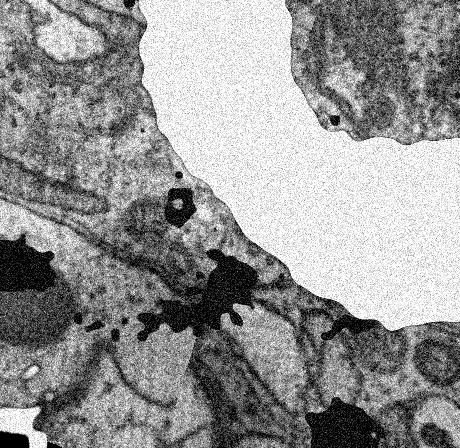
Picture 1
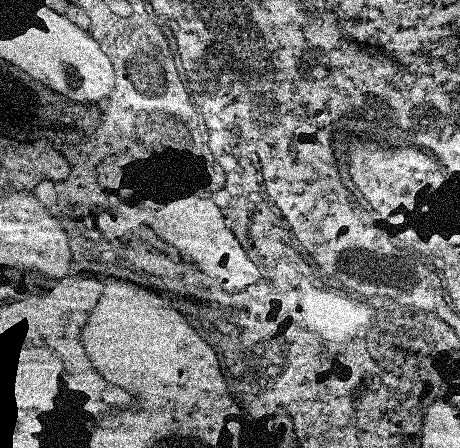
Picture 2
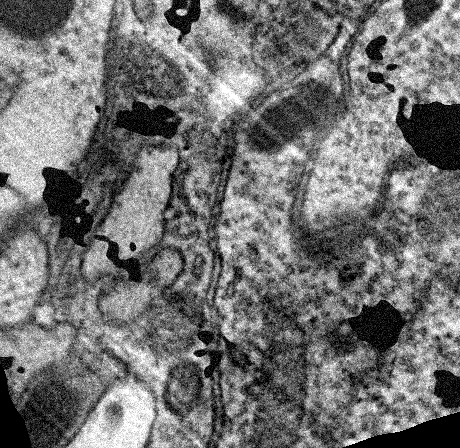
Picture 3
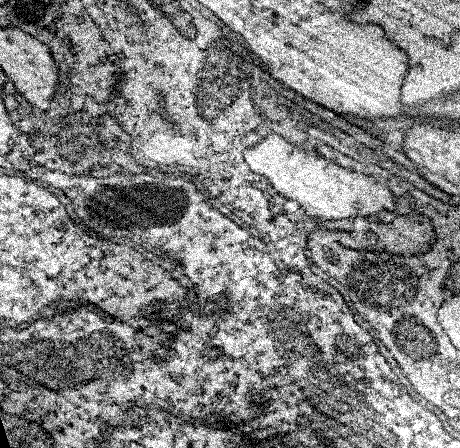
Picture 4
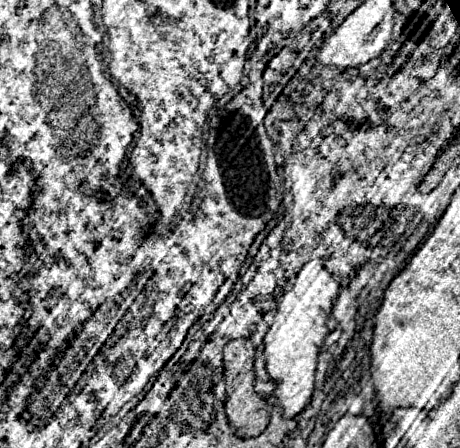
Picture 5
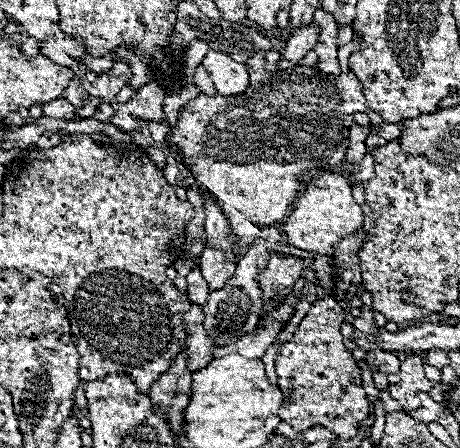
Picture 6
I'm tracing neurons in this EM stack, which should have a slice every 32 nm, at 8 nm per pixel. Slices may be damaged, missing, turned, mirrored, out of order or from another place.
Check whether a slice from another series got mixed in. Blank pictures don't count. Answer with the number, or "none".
6

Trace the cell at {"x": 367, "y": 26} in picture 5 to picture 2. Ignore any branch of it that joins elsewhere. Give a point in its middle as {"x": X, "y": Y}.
{"x": 448, "y": 446}

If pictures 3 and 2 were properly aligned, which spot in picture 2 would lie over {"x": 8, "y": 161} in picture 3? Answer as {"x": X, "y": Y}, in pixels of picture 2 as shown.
{"x": 100, "y": 333}

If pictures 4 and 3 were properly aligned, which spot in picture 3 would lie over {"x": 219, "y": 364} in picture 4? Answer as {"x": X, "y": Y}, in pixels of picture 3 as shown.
{"x": 352, "y": 284}

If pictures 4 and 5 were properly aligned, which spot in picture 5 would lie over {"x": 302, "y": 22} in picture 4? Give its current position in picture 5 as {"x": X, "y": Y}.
{"x": 451, "y": 297}

